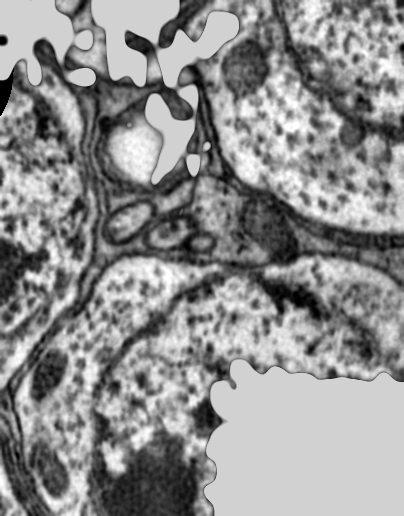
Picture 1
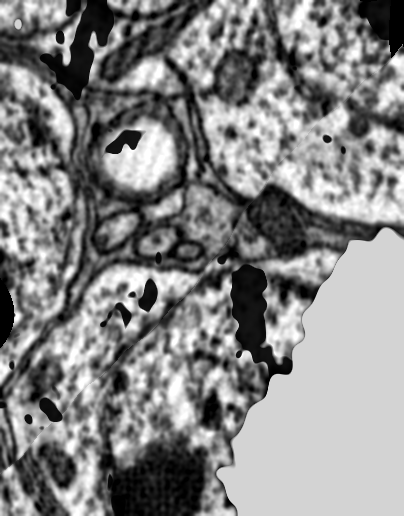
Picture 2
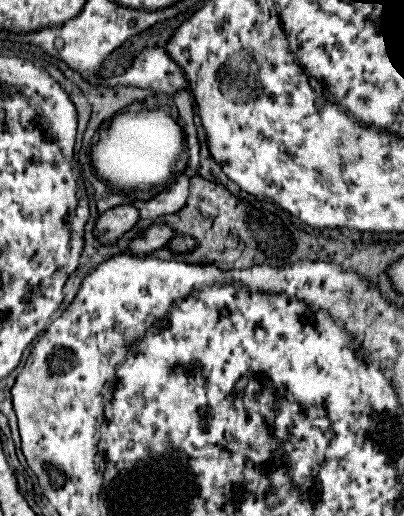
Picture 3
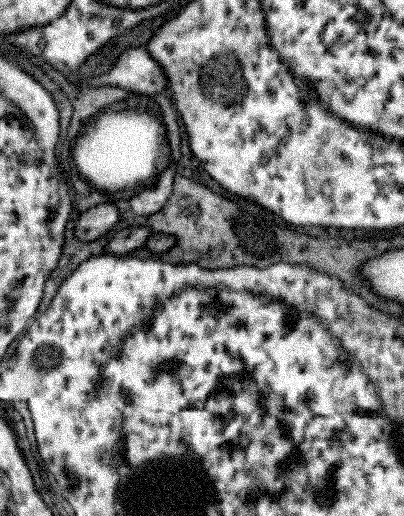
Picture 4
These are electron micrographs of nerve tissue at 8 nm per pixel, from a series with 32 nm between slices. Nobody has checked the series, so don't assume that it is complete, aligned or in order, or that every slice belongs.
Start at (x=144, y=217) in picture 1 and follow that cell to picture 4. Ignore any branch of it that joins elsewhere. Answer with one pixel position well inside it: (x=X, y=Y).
(x=92, y=225)

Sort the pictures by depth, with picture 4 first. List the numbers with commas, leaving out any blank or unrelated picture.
4, 3, 2, 1

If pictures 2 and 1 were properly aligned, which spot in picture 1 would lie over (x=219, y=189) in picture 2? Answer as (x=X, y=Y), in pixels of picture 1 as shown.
(x=226, y=182)

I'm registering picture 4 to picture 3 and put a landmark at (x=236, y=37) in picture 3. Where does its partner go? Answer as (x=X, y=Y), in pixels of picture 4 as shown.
(x=220, y=36)

